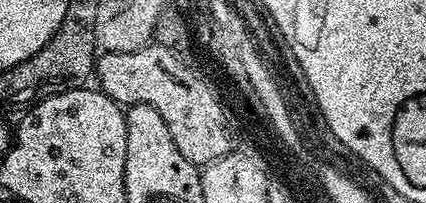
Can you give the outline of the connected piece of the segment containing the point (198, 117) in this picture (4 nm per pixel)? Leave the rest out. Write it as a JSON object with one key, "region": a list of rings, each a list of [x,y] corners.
{"region":[[[158,45],[140,47],[131,53],[104,52],[95,63],[96,86],[107,97],[111,97],[116,103],[132,105],[142,103],[151,105],[163,117],[167,125],[167,133],[171,133],[171,141],[179,148],[179,153],[187,157],[187,161],[198,165],[204,165],[231,153],[237,146],[237,123],[229,112],[227,104],[221,100],[221,95],[196,71],[188,67],[186,60],[173,50]]]}

